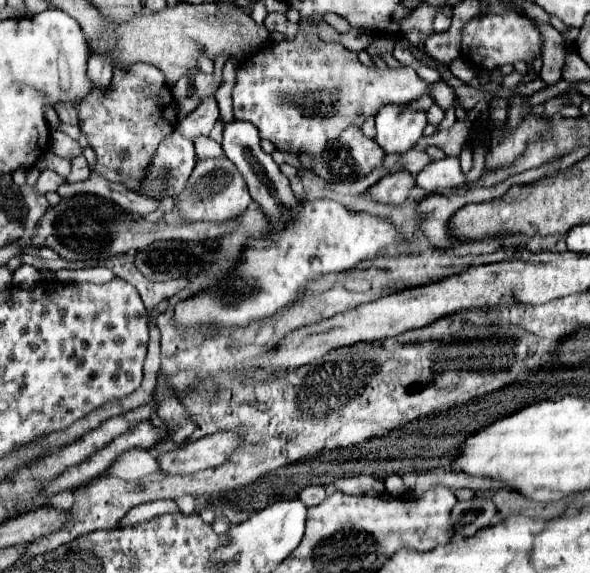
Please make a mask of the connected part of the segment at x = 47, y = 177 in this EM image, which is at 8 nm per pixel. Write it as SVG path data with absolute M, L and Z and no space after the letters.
M41 171L39 179L37 179L37 183L35 183L35 191L41 193L41 195L45 195L45 193L49 193L49 191L57 191L57 187L59 187L61 183L65 183L65 179L63 179L61 175L57 175L55 171Z

